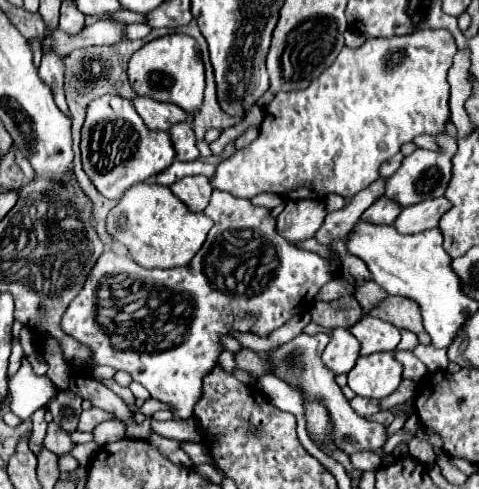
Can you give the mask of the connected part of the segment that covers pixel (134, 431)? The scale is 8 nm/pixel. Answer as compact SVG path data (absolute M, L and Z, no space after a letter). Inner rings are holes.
M150 418L146 420L146 422L142 422L142 424L138 424L138 426L128 426L128 430L126 430L126 436L128 438L146 438L148 436L148 432L152 432L150 430Z

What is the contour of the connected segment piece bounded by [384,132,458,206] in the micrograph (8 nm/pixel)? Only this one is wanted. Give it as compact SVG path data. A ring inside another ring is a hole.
M446 132L436 134L436 144L438 144L438 152L434 150L424 150L424 148L416 148L410 156L406 156L402 160L402 166L396 170L396 174L392 178L386 180L386 196L392 198L394 202L398 202L400 206L412 206L418 204L422 200L428 198L438 198L444 194L448 182L450 182L450 170L452 170L452 156L456 154L456 138L448 136Z

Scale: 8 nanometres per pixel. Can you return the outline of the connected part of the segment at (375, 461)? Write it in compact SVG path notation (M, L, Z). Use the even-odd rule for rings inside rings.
M360 452L360 454L356 454L356 456L350 456L350 462L352 462L354 468L358 468L358 470L362 470L362 472L366 472L366 470L376 470L376 468L382 464L382 460L380 460L374 452Z

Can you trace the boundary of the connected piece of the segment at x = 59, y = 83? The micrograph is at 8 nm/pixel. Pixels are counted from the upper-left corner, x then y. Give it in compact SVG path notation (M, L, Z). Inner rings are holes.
M48 50L42 56L38 72L40 72L40 78L46 84L50 84L58 108L68 114L68 106L66 106L66 98L64 98L64 58L56 56L56 52Z

